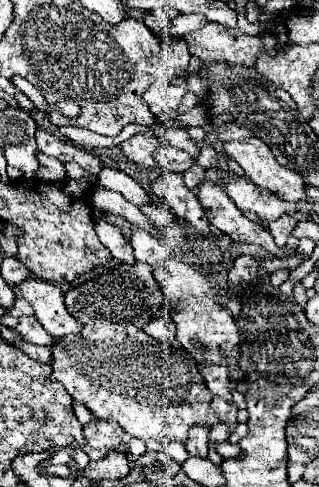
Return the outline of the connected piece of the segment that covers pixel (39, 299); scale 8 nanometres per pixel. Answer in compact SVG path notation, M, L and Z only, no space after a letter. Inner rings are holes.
M30 277L18 285L18 295L34 307L36 319L50 335L66 337L82 329L82 325L66 311L64 291L58 285Z

